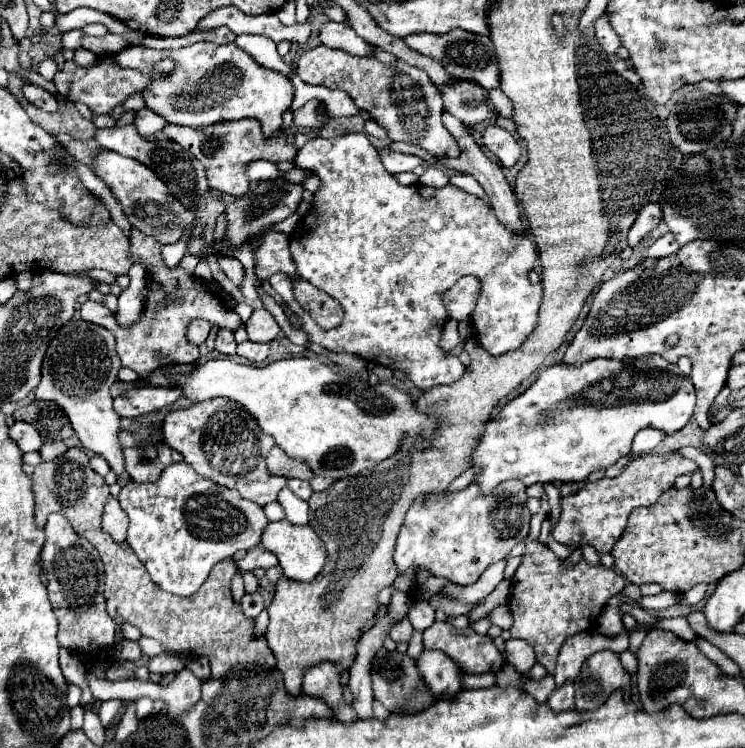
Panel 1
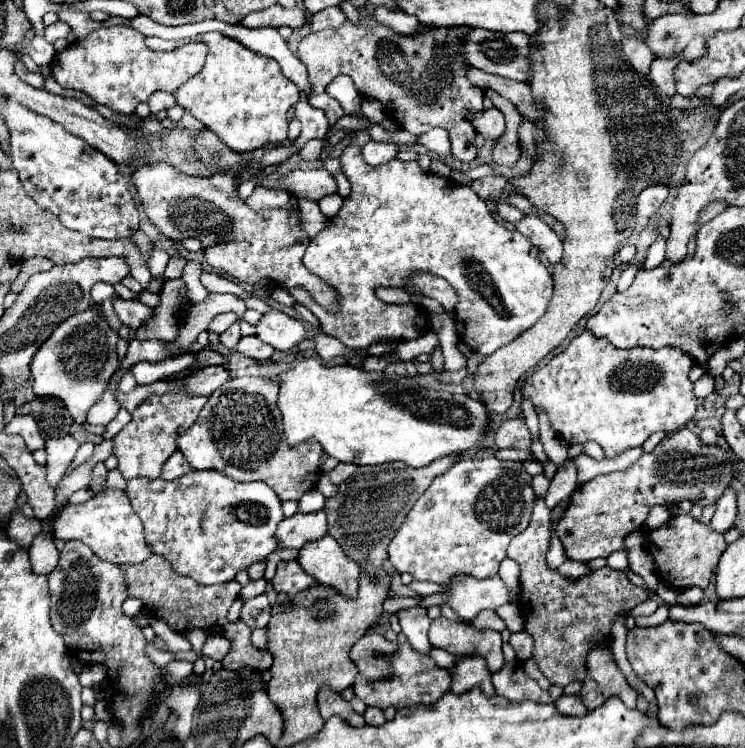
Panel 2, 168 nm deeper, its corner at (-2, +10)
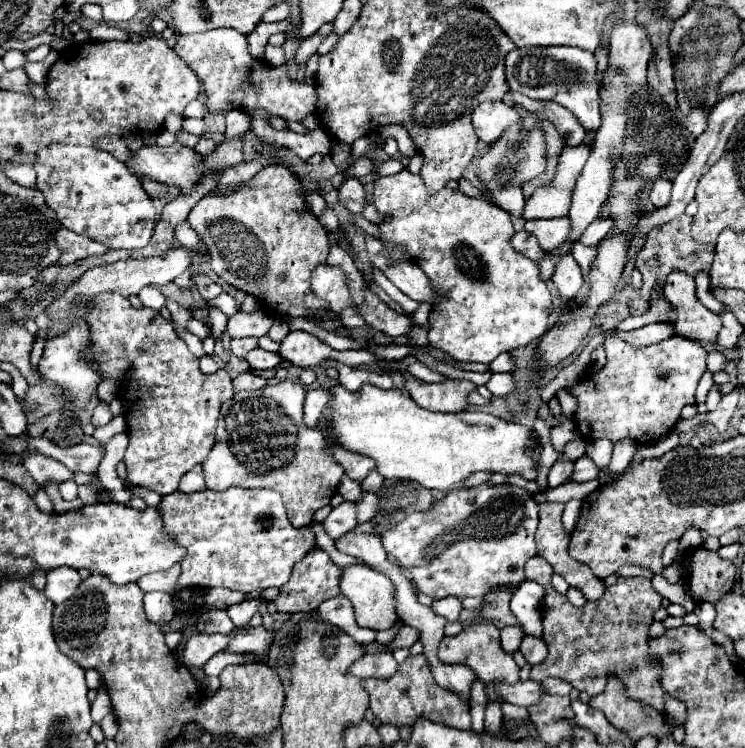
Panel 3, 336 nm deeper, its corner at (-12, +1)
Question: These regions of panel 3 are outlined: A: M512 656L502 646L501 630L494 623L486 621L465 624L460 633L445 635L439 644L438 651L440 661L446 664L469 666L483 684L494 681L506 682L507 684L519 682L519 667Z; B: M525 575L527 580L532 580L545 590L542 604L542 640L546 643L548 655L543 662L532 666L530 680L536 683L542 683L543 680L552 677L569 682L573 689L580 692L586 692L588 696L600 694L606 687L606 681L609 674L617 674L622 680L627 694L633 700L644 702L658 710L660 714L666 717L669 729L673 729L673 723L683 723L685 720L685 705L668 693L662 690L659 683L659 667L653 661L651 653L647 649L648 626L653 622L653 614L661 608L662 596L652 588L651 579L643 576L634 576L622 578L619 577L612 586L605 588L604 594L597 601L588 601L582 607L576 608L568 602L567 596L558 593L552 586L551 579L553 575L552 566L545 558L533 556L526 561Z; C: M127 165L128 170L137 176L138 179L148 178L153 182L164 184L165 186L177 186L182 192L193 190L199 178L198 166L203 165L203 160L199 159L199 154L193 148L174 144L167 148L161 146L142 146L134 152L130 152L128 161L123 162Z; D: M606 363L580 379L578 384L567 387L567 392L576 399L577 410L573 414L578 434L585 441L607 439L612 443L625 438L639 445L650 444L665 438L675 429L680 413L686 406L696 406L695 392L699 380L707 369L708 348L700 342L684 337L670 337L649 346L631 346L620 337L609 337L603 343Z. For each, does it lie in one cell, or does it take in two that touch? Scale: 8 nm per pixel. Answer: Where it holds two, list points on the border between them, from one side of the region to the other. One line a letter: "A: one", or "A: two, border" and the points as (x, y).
A: one
B: one
C: one
D: one

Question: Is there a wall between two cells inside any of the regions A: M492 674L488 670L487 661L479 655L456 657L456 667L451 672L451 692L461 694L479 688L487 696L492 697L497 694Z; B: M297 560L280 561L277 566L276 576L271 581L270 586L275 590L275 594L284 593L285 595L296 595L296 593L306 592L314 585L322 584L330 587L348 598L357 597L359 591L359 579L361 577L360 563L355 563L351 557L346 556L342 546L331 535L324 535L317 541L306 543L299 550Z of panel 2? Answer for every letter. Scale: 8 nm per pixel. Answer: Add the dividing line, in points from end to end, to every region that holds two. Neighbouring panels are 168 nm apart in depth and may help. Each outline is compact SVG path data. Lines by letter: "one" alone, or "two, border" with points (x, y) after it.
A: one
B: two, border (297, 559), (297, 562), (319, 583)

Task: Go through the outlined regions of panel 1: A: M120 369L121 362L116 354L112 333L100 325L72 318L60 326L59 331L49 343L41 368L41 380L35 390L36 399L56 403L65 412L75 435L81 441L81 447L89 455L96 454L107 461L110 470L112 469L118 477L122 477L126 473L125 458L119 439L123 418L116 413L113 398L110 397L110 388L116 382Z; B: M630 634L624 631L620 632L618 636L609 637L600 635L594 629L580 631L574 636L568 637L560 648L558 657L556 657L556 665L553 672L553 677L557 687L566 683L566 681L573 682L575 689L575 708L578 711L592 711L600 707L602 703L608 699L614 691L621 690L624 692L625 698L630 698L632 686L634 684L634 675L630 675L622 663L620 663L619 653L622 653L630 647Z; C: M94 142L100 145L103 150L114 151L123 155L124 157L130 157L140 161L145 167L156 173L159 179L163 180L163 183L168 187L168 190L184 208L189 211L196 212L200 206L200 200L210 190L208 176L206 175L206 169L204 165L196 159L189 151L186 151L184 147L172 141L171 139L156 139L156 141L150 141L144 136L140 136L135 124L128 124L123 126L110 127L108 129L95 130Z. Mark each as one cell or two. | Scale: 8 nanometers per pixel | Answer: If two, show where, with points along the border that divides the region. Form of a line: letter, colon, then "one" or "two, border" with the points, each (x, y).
A: one
B: two, border (618, 653), (608, 648), (596, 650), (581, 664), (579, 673), (573, 679), (573, 682)
C: one

